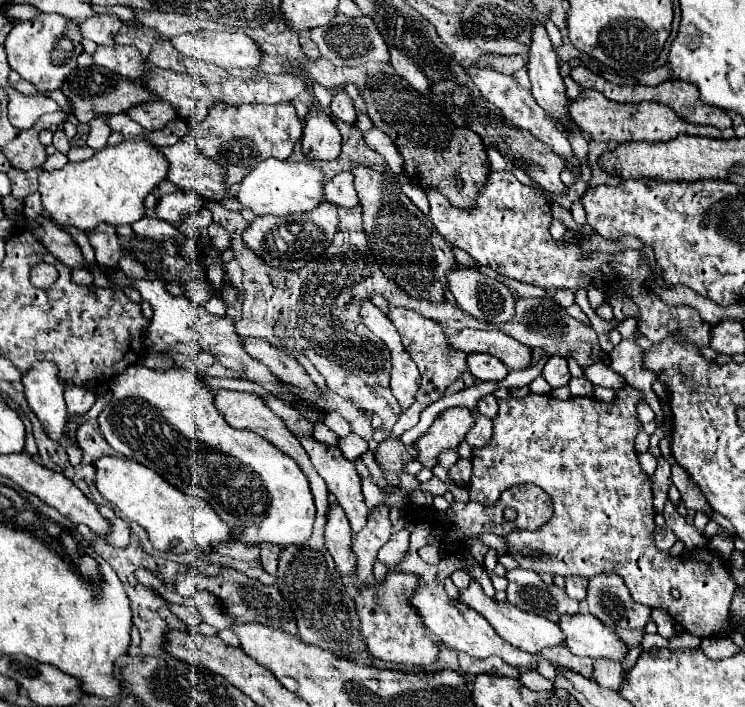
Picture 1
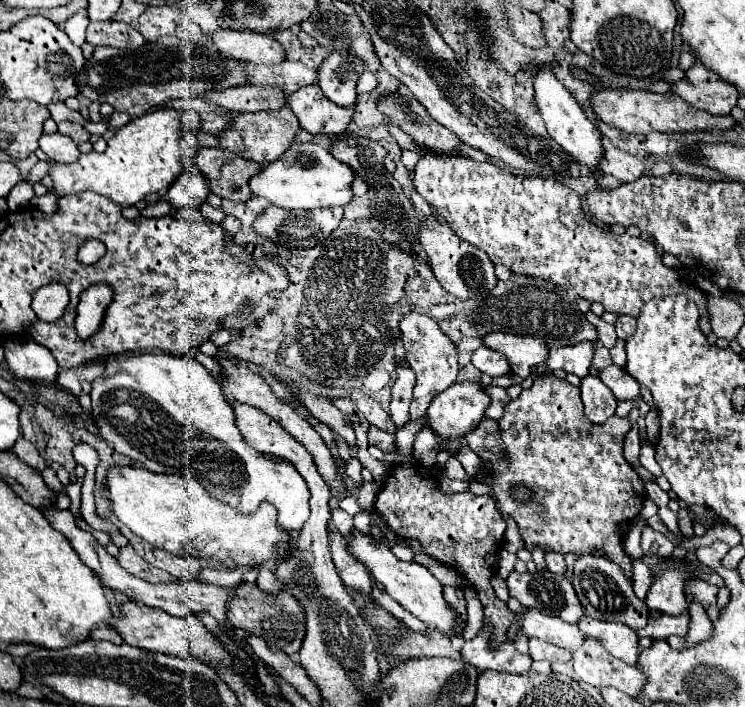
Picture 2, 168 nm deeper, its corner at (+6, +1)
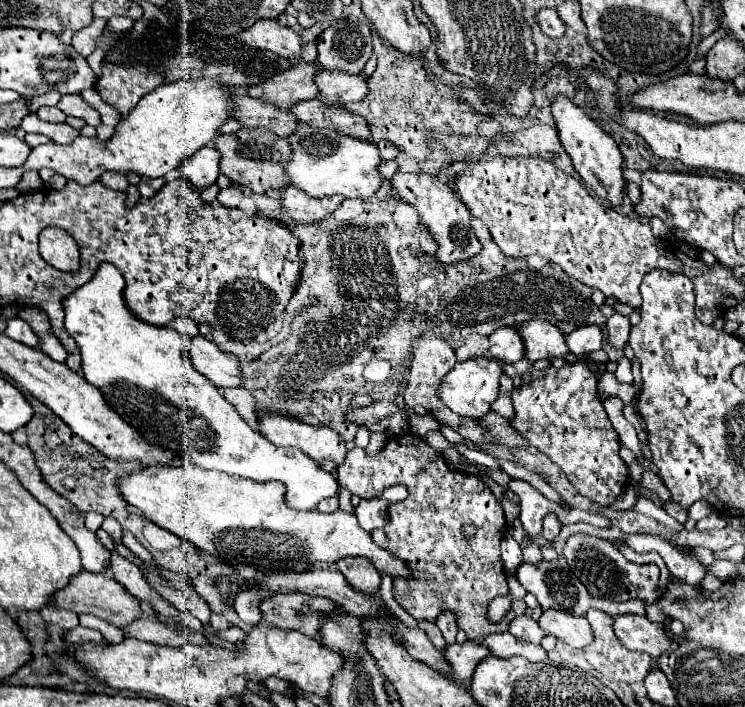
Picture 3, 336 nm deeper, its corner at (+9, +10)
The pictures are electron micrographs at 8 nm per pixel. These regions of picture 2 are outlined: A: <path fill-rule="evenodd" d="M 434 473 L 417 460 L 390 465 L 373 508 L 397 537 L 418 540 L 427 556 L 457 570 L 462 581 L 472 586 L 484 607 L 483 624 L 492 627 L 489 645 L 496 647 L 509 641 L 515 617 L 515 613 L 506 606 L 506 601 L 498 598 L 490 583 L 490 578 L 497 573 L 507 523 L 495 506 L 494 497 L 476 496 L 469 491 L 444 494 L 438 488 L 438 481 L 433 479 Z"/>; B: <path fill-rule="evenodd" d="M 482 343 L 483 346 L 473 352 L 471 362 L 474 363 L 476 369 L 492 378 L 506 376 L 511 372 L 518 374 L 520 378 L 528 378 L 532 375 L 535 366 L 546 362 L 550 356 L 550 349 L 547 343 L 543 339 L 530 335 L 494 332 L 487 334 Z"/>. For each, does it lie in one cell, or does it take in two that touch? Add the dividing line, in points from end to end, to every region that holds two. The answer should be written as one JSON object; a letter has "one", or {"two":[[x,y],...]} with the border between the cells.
{"A":"one","B":{"two":[[483,345],[485,344],[499,351],[509,362],[511,371]]}}

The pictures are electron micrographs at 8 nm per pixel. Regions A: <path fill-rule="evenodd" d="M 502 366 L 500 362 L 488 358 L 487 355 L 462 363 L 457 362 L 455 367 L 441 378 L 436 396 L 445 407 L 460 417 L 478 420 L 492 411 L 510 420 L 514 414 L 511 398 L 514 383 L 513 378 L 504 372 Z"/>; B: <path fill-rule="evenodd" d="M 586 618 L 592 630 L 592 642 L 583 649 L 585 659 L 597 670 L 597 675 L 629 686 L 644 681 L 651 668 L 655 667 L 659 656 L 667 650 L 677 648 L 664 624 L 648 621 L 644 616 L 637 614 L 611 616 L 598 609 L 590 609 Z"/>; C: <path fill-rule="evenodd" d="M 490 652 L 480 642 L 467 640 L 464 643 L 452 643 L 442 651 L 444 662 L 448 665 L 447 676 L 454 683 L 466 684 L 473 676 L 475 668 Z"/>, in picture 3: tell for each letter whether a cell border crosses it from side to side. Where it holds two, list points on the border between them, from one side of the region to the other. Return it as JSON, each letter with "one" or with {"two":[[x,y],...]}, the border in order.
{"A":{"two":[[504,372],[499,377],[498,393],[489,405],[491,410]]},"B":{"two":[[613,616],[611,627],[619,643],[624,648],[645,652],[655,662]]},"C":"one"}

